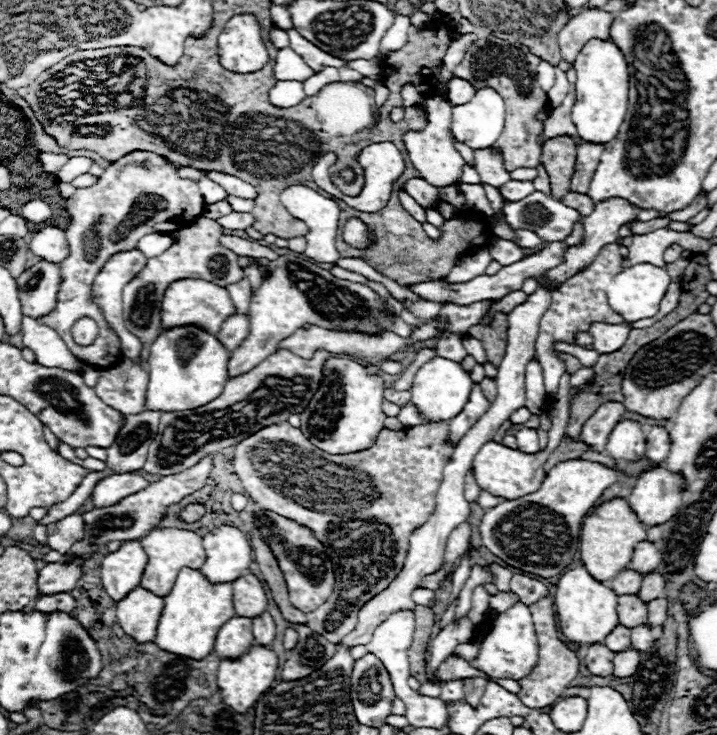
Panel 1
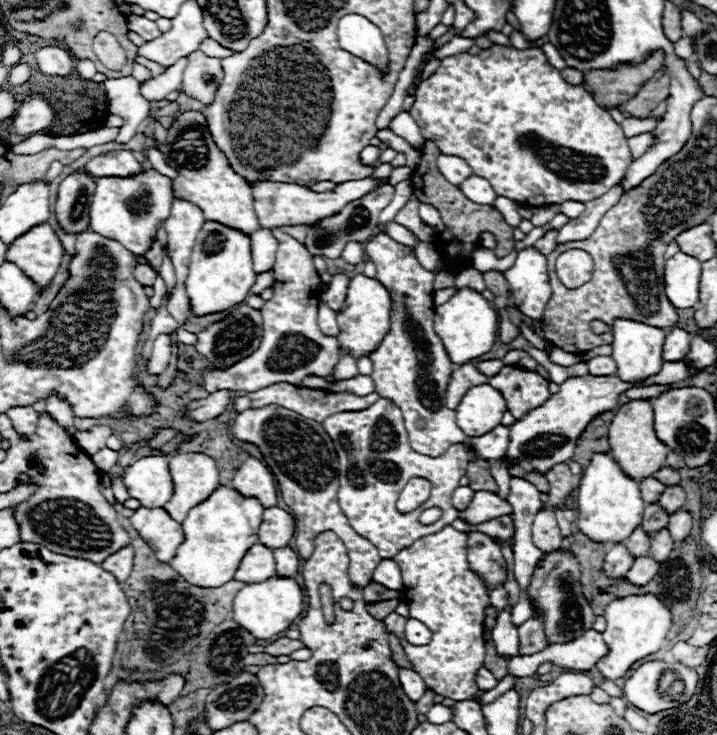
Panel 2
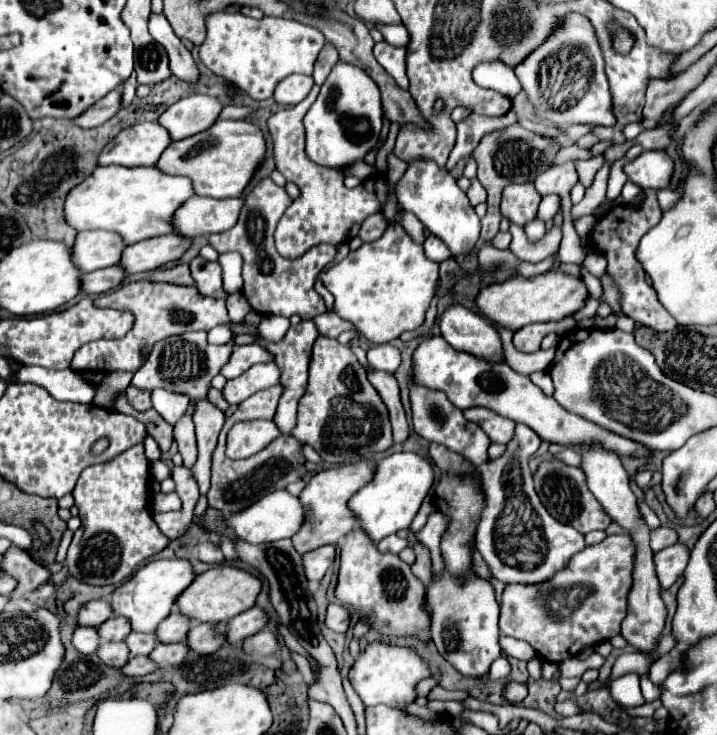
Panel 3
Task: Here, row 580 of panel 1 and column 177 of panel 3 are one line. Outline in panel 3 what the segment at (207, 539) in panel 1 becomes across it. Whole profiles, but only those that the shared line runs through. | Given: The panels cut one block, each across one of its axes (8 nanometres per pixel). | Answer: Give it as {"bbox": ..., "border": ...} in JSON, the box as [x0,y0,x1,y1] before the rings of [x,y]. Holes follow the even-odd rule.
{"bbox":[174,196,244,238],"border":[[[192,196],[176,210],[174,232],[188,238],[196,238],[204,234],[230,230],[238,222],[242,206],[244,206],[242,198],[216,200],[216,198]]]}

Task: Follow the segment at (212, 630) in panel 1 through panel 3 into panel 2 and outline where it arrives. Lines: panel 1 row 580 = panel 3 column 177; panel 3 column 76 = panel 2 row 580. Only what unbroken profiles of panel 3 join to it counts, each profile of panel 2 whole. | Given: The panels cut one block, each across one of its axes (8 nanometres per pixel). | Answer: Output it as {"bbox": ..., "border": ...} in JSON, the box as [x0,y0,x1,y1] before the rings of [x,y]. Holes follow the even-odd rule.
{"bbox":[170,486,264,588],"border":[[[218,486],[214,494],[200,506],[194,506],[182,522],[184,542],[178,546],[178,552],[170,562],[172,568],[192,586],[218,588],[230,582],[246,556],[246,550],[258,542],[262,512],[264,508],[254,498],[242,498],[236,490]]]}

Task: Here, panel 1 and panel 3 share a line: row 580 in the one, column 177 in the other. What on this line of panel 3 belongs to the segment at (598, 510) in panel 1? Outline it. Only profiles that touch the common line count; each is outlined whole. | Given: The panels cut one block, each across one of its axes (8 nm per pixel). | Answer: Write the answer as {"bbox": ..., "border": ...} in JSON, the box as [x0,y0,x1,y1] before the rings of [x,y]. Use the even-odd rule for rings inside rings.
{"bbox":[176,564,262,622],"border":[[[220,564],[210,568],[204,574],[198,574],[196,580],[178,596],[176,606],[182,614],[196,622],[222,622],[238,616],[240,612],[252,608],[256,604],[256,598],[262,590],[260,578],[252,576],[246,570],[240,570],[236,566]]]}

